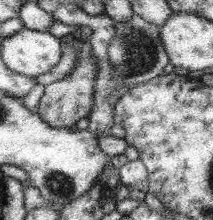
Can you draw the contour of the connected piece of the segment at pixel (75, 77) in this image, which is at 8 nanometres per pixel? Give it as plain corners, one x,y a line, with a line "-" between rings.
77,51
77,61
67,77
45,86
44,95
39,102
38,113
52,127
73,127
81,118
87,117
95,104
97,70
96,52
89,51
87,56

